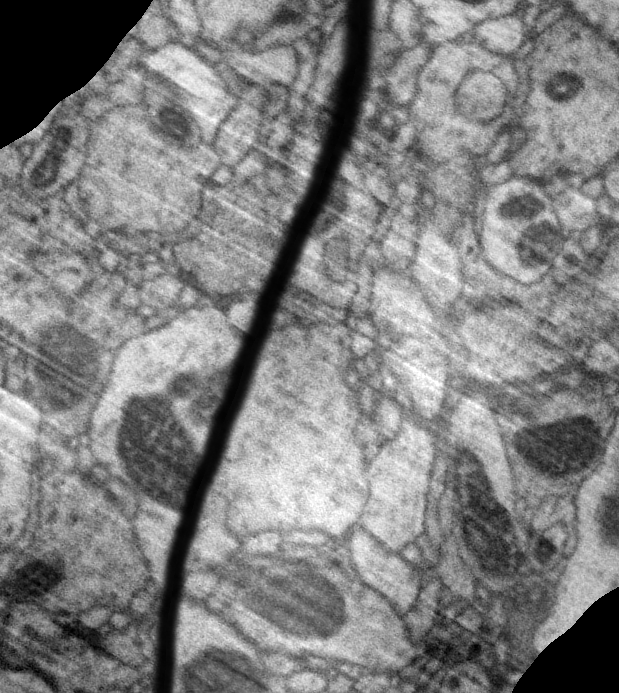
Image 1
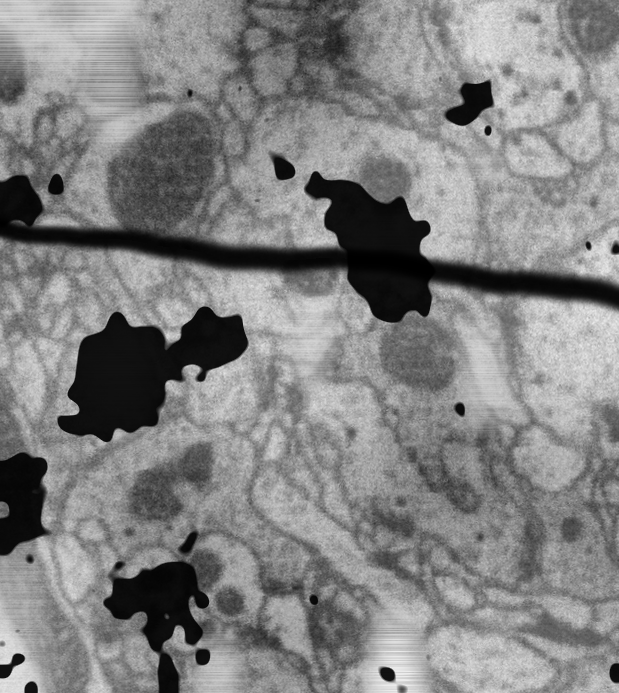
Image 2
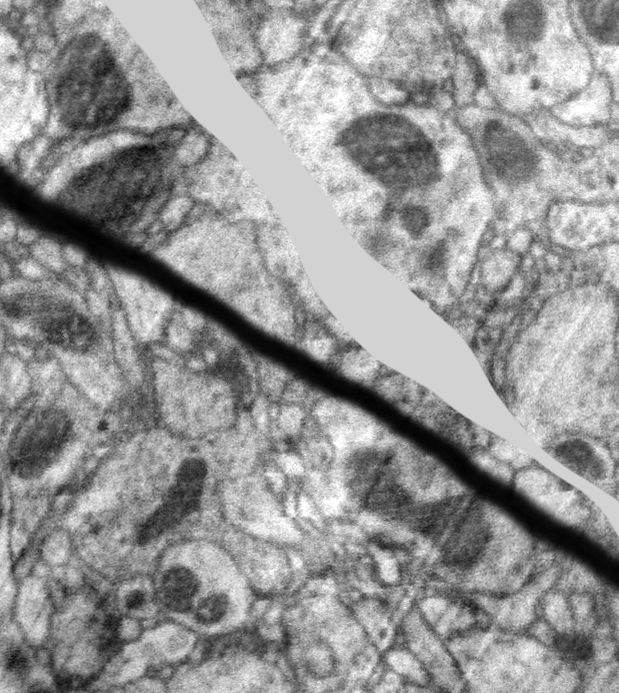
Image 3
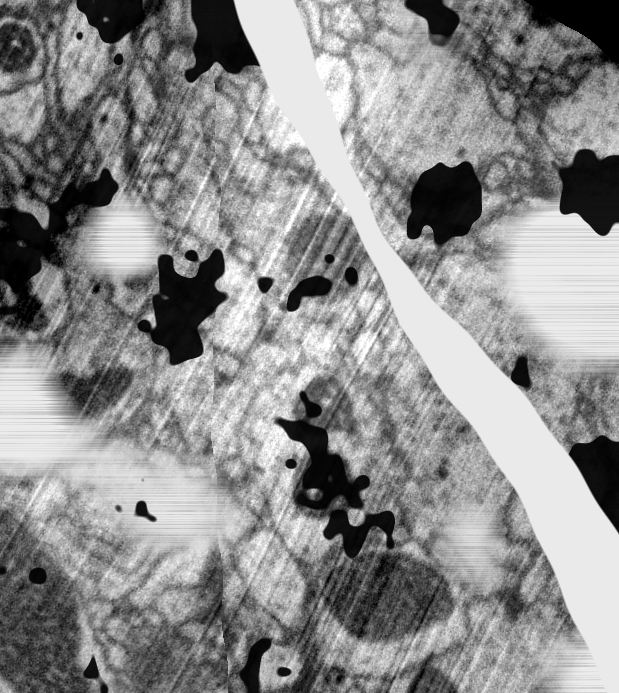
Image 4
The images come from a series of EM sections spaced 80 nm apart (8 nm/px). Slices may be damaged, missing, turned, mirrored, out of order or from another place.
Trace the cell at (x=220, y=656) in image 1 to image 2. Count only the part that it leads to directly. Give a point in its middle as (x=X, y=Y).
(x=151, y=38)

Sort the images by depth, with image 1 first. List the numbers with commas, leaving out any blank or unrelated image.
1, 3, 2, 4

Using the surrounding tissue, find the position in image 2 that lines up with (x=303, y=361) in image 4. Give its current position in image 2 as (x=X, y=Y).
(x=332, y=314)

